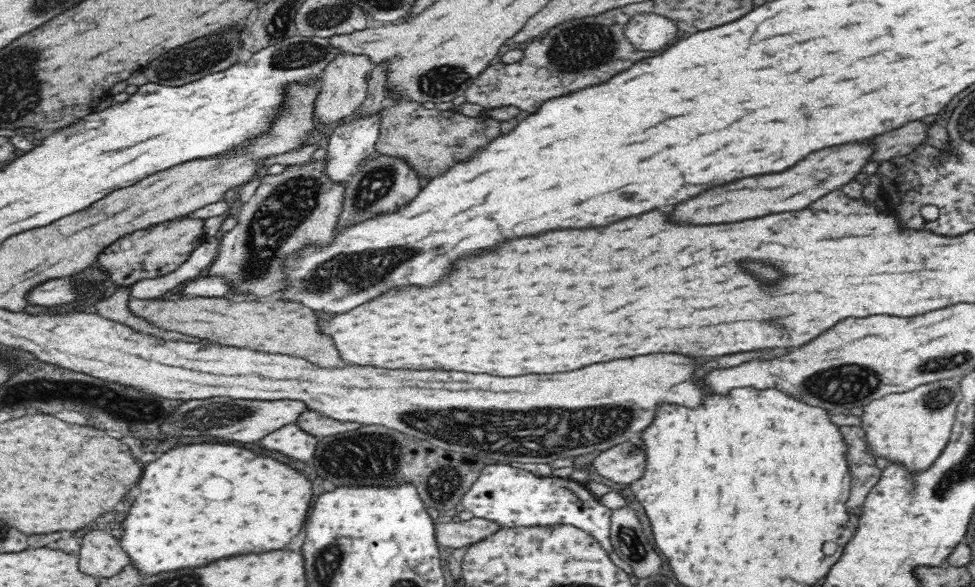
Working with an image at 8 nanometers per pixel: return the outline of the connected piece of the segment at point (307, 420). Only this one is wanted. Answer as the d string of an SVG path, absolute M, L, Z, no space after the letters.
M308 408L296 418L296 425L317 438L340 434L340 432L350 432L350 430L356 430L361 426L357 422L340 422L328 418L328 416L322 416L322 413Z

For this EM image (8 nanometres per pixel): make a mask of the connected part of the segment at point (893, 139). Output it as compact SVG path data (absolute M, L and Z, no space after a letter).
M908 122L906 126L880 134L874 138L876 152L870 161L887 161L894 157L910 154L914 148L925 144L928 138L928 124L924 122Z

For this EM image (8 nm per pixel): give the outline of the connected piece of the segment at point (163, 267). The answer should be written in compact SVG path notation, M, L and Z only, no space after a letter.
M186 215L169 221L160 222L146 230L136 230L115 240L110 246L106 246L102 254L98 254L98 268L106 270L116 287L129 288L139 280L162 276L176 270L188 260L190 253L203 243L206 237L205 220Z

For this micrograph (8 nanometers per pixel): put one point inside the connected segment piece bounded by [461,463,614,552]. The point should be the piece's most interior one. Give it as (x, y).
(512, 497)

